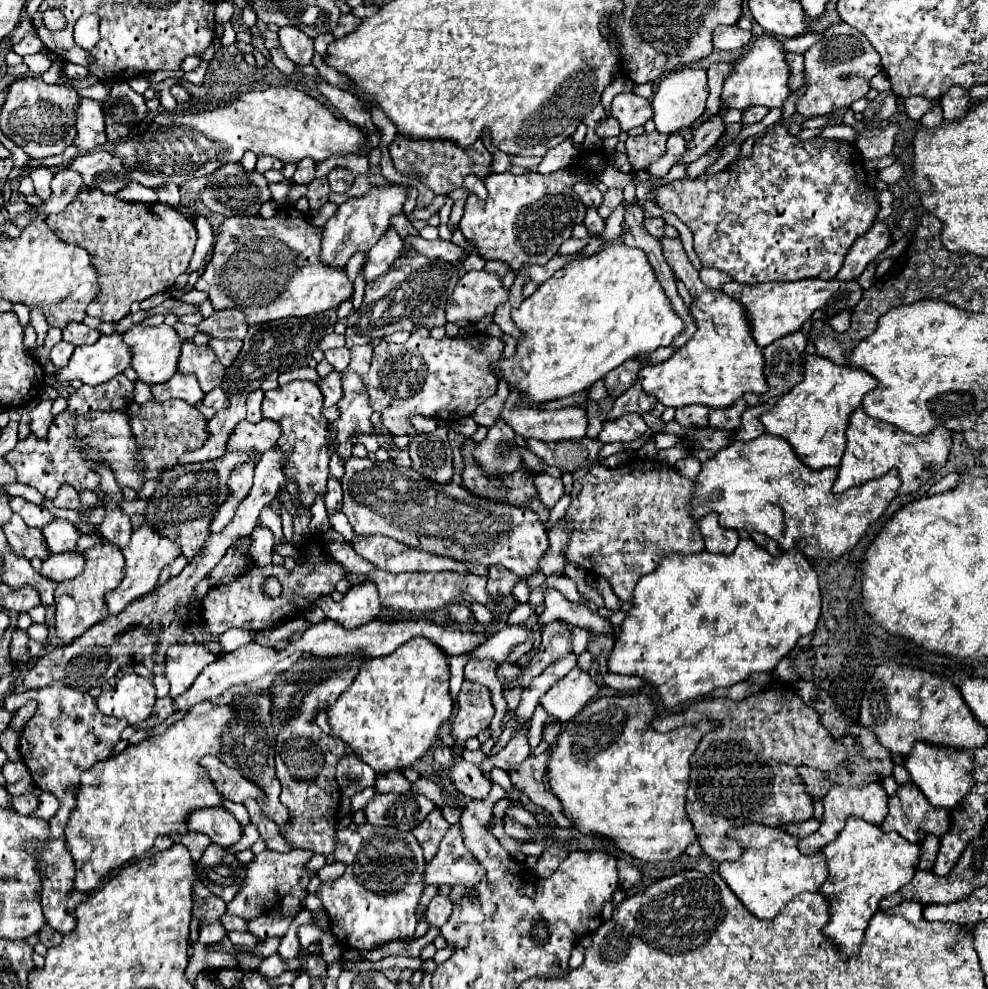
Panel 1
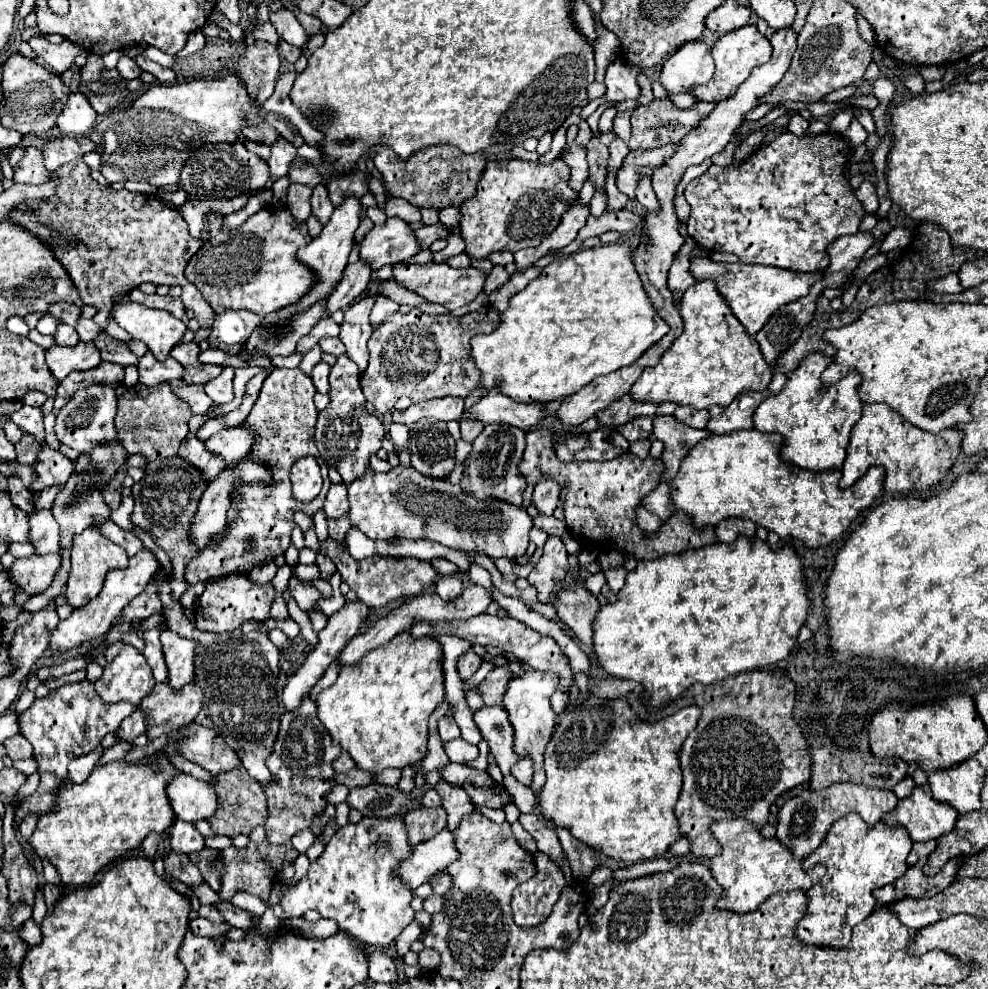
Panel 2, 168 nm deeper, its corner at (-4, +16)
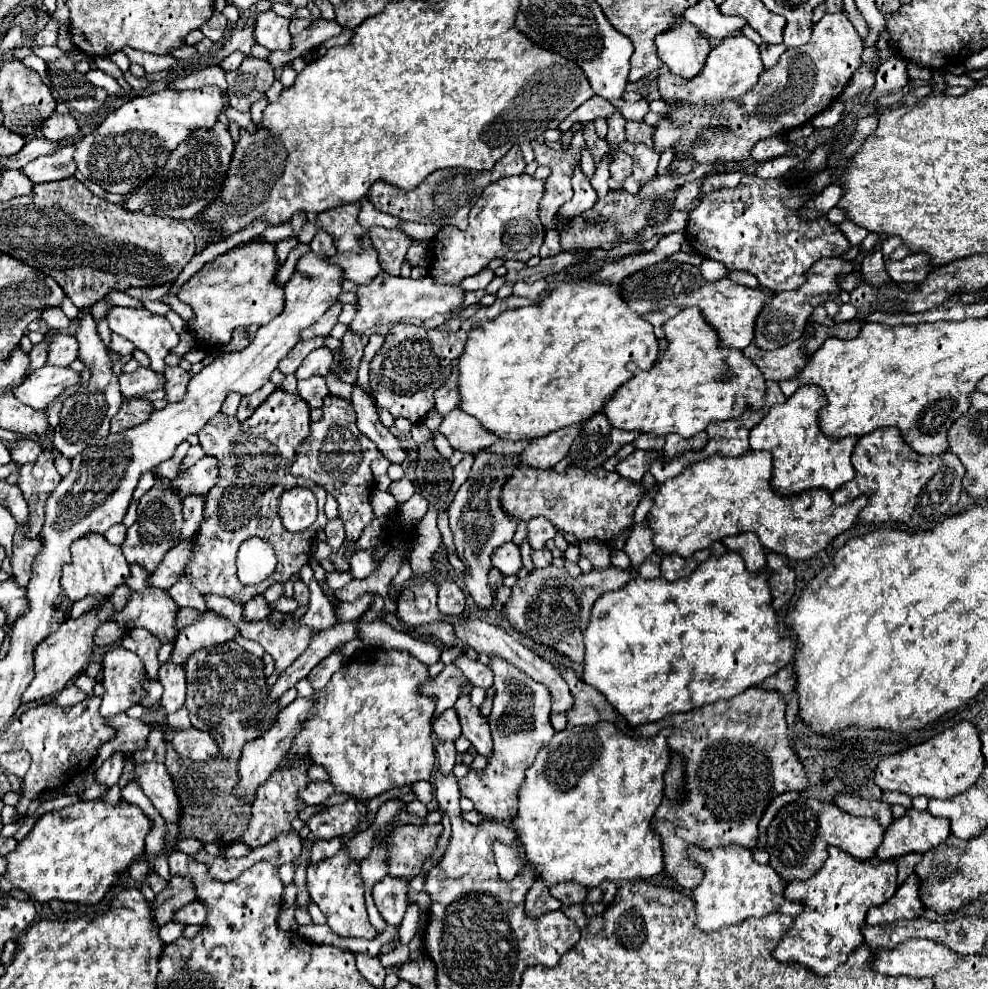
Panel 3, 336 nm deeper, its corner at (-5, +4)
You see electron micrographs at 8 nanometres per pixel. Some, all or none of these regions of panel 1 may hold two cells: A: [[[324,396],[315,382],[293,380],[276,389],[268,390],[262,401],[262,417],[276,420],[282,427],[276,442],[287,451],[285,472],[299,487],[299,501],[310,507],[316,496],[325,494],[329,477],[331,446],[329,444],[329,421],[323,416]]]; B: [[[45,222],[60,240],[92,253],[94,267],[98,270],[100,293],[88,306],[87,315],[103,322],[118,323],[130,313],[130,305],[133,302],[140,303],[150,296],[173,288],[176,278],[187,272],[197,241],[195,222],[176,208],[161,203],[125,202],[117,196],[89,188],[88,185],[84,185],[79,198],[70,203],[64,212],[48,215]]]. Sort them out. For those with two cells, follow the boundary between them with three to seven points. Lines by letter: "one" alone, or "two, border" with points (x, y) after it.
A: one
B: one

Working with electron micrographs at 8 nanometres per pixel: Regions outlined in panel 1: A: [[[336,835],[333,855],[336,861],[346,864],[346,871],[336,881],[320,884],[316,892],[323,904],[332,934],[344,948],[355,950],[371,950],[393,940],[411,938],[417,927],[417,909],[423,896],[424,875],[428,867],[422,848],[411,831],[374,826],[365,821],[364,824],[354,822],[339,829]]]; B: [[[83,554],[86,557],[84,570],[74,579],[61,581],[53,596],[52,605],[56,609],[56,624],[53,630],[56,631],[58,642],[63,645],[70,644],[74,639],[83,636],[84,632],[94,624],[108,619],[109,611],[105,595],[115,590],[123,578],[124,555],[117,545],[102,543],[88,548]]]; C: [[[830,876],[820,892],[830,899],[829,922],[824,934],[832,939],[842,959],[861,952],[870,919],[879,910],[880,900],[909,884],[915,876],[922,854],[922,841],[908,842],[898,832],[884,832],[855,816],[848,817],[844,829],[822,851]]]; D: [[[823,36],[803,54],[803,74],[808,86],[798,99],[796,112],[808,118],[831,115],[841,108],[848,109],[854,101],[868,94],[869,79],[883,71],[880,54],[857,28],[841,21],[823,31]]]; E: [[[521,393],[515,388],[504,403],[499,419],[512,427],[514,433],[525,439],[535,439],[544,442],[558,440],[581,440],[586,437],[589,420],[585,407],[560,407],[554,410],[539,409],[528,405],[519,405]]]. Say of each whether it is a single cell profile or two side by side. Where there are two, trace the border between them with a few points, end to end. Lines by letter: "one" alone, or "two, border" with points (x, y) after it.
A: one
B: one
C: one
D: one
E: one

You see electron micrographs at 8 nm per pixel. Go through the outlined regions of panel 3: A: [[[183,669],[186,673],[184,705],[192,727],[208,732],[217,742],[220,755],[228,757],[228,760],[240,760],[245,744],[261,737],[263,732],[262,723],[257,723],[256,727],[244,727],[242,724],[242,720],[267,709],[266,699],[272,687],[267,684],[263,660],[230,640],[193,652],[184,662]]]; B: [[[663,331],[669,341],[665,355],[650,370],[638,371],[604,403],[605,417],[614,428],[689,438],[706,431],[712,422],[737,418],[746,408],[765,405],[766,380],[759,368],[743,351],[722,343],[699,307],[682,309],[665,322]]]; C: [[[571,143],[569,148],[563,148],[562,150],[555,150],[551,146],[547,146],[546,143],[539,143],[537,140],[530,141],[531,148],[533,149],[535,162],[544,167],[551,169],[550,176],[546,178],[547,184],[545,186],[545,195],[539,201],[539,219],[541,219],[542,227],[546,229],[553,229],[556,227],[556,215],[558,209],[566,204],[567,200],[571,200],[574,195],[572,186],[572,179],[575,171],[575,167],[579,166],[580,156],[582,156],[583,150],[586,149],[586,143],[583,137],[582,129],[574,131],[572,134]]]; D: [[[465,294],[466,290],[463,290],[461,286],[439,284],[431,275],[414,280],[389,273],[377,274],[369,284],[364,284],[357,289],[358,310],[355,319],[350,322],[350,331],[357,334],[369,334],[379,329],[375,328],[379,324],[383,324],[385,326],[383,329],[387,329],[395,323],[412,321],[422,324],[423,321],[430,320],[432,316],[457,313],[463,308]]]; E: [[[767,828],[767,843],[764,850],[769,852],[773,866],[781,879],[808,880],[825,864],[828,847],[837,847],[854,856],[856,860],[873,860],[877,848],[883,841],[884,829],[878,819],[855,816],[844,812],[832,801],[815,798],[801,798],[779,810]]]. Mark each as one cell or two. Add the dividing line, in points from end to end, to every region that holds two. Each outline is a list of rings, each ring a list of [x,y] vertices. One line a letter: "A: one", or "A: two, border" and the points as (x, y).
A: one
B: one
C: one
D: one
E: one

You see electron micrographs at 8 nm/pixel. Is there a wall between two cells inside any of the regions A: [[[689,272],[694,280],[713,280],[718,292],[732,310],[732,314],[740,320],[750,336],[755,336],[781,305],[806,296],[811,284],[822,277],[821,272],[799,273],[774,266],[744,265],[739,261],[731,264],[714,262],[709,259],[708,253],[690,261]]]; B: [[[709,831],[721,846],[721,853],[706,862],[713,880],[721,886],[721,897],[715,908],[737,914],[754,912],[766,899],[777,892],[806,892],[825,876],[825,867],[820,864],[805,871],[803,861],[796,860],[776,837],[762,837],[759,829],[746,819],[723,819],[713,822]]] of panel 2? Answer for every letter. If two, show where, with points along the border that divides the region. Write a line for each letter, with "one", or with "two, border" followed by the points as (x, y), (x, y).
A: one
B: one

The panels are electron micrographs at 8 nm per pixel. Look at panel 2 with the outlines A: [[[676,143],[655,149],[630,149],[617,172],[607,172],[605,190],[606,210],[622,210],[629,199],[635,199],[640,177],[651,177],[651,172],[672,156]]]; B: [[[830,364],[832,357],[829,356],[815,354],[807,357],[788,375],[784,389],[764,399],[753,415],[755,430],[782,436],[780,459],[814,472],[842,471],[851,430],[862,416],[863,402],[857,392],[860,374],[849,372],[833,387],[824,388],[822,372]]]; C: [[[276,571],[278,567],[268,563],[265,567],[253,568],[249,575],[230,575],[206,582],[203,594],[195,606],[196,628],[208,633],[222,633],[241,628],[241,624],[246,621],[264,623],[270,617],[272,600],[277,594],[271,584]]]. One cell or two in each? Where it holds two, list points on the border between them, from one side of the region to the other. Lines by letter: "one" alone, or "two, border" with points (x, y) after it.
A: two, border (615, 173), (616, 187), (629, 198)
B: one
C: two, border (249, 575), (258, 584), (270, 584)

